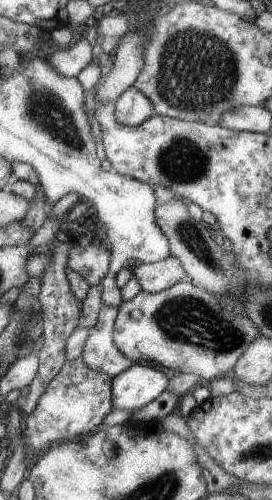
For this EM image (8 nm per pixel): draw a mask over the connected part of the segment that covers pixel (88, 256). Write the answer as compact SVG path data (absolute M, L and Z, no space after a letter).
M93 241L81 248L73 243L68 268L77 271L91 286L99 285L101 279L109 273L111 251L102 241Z

